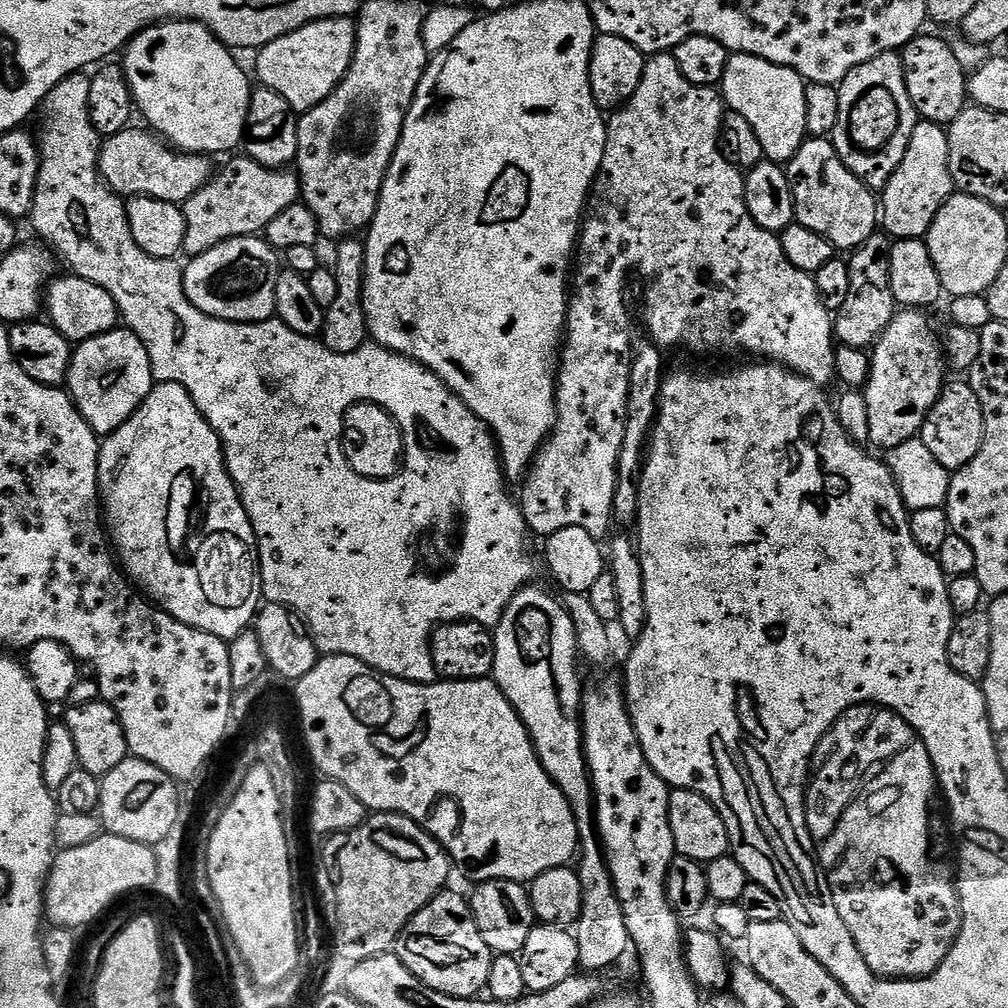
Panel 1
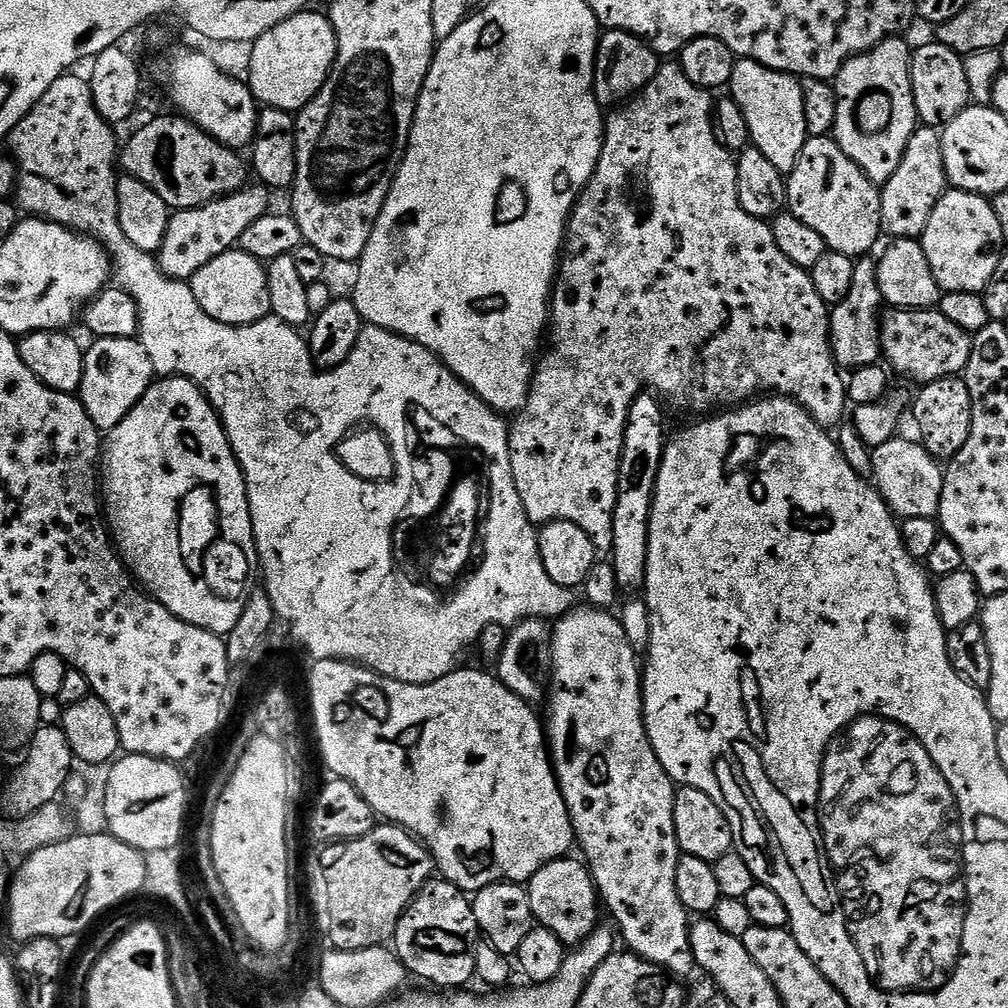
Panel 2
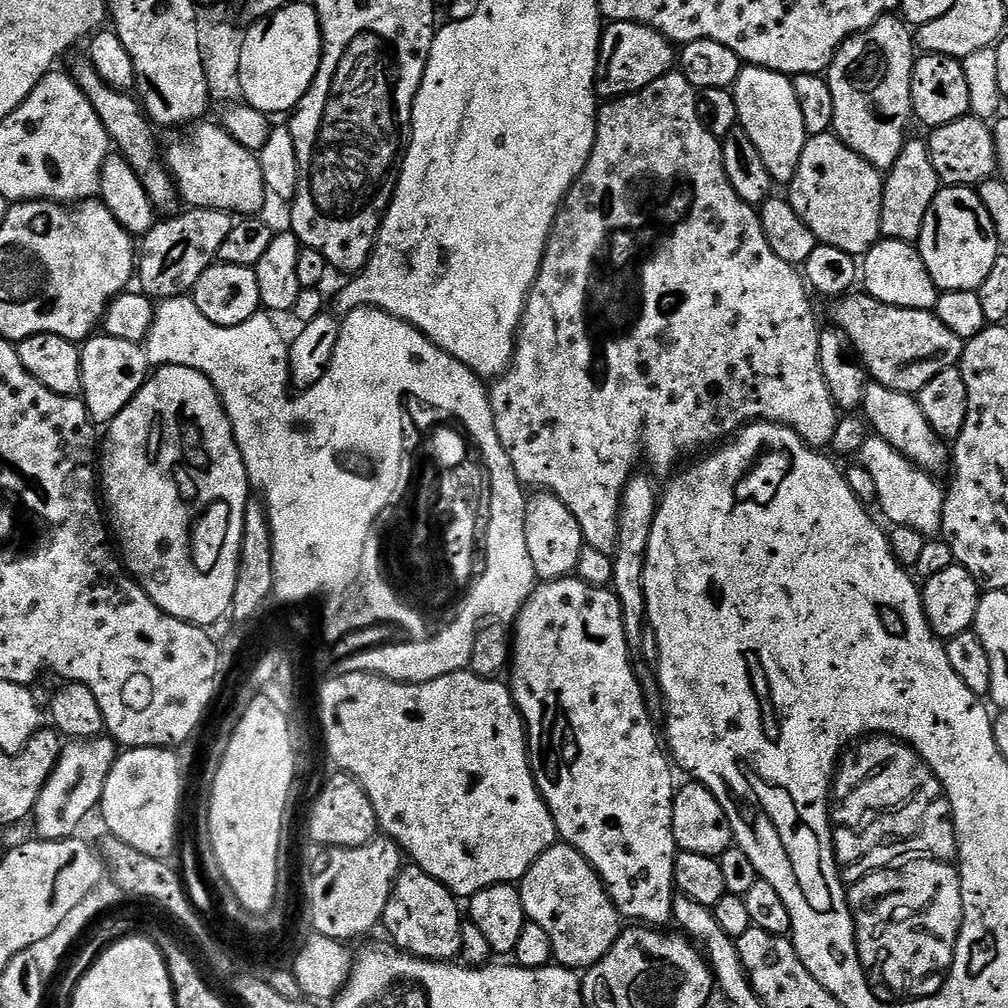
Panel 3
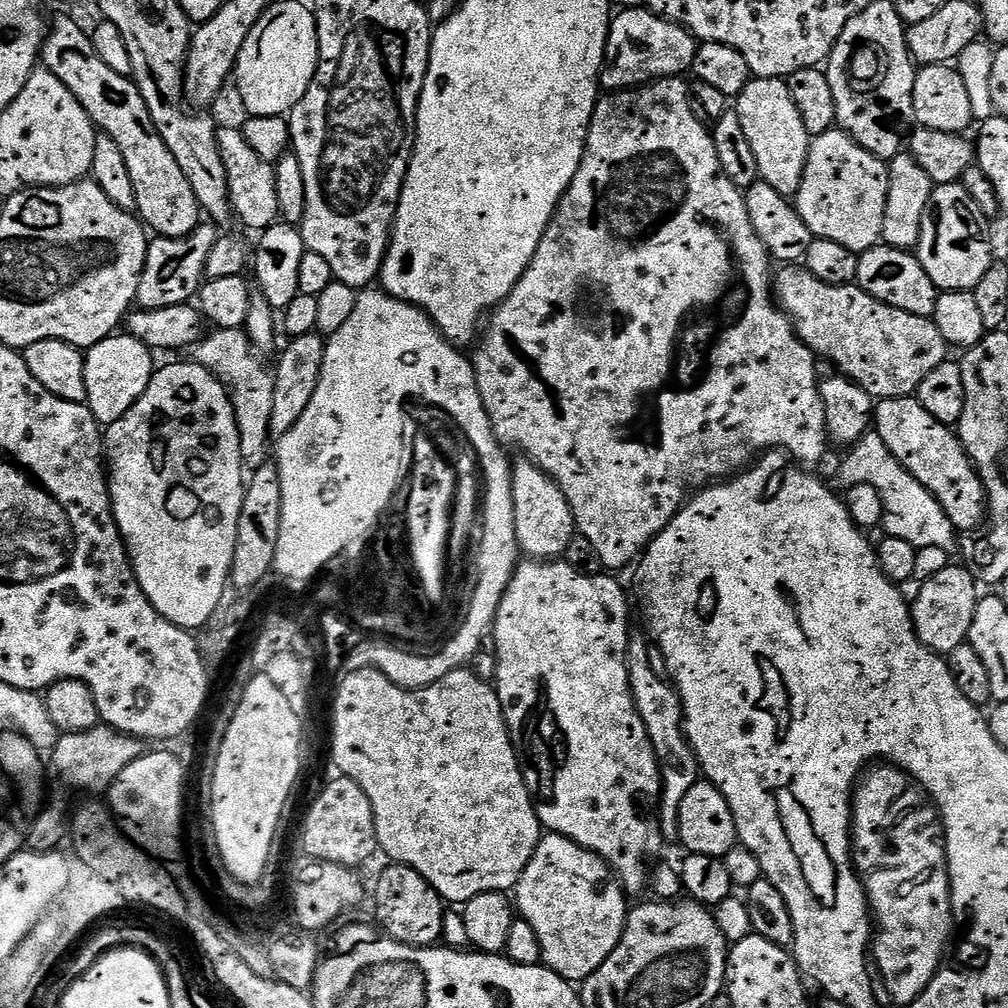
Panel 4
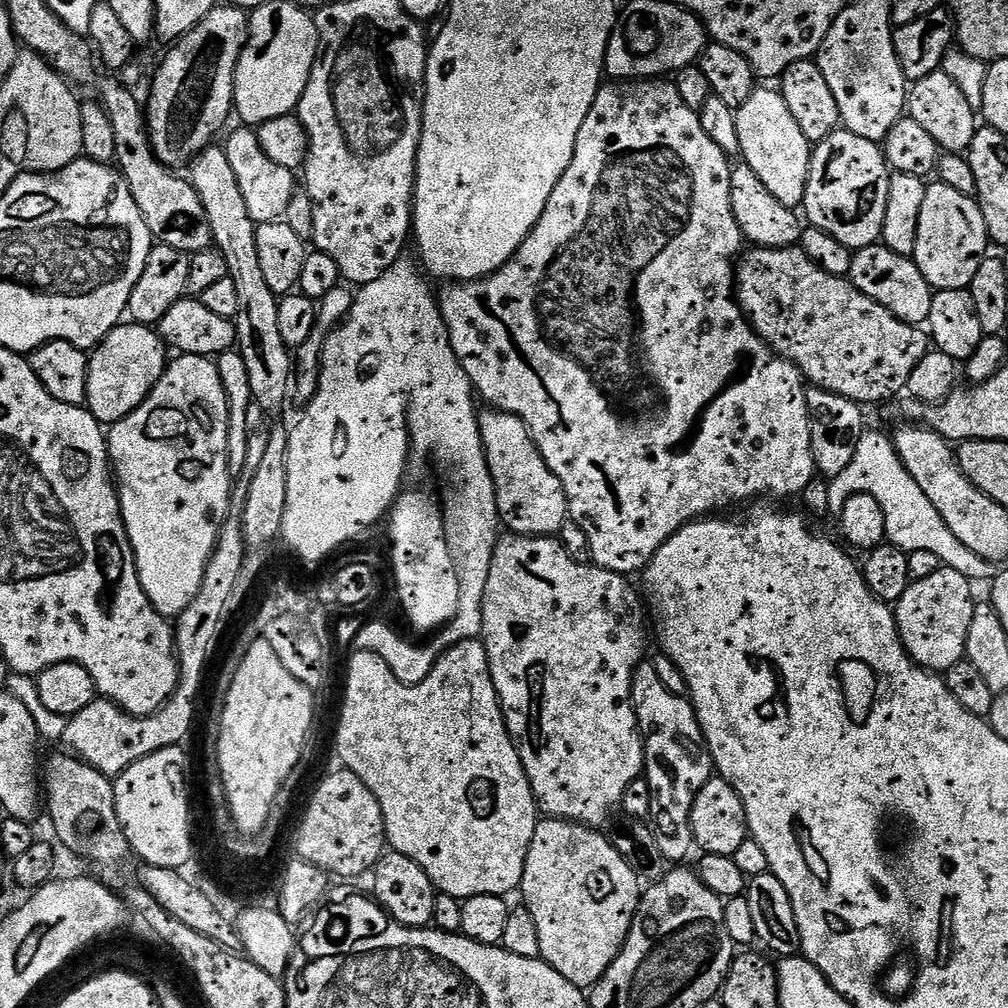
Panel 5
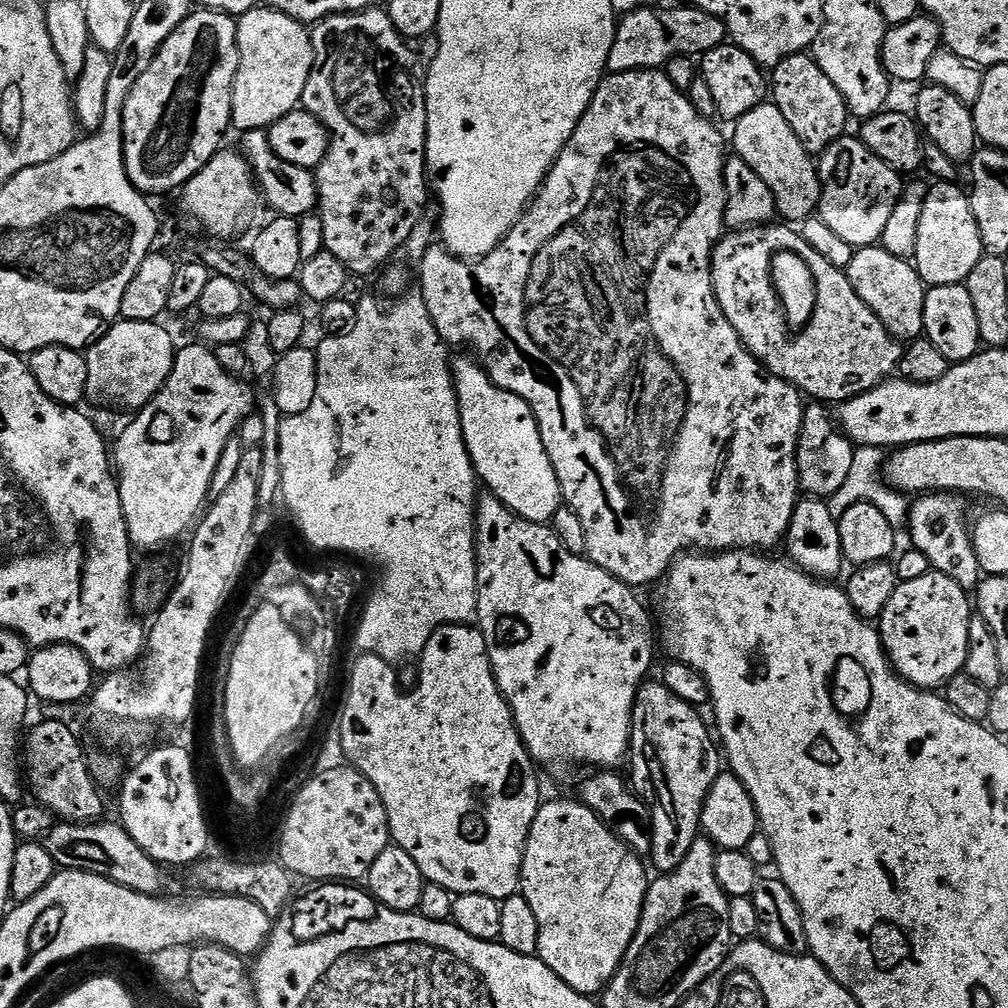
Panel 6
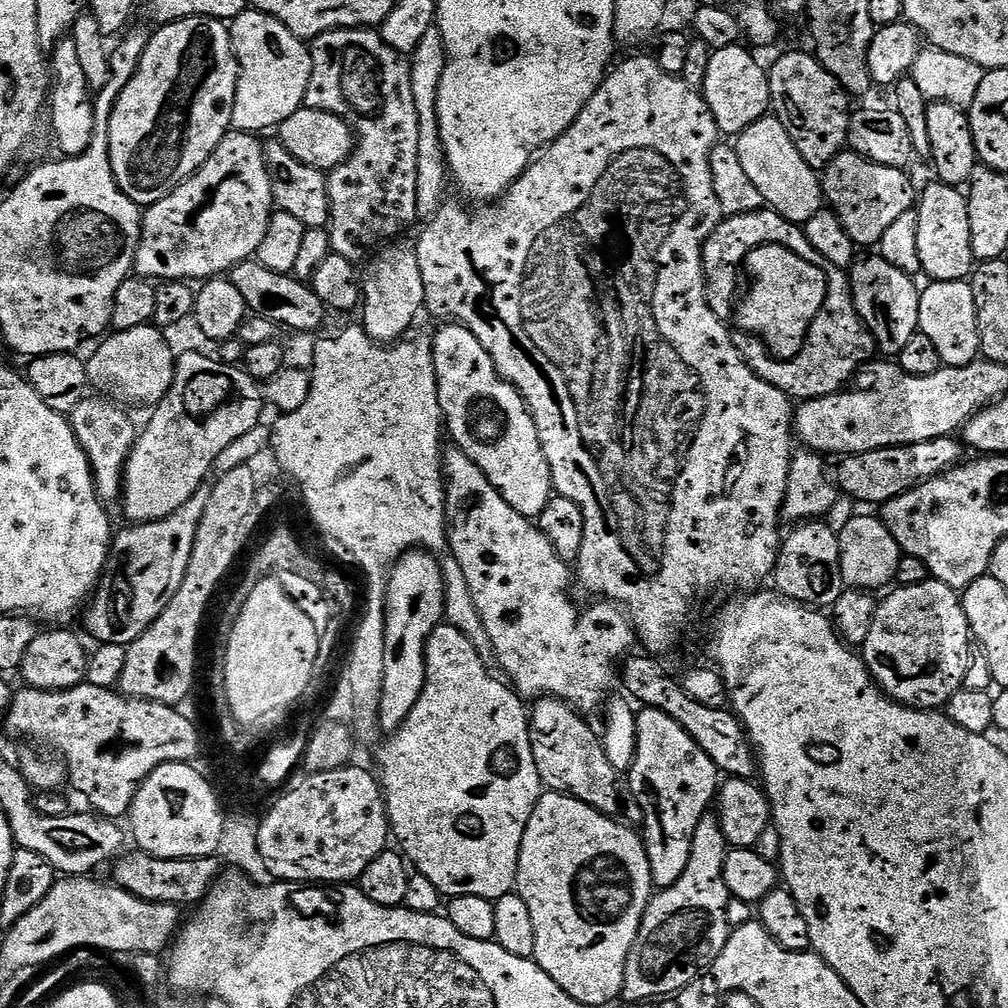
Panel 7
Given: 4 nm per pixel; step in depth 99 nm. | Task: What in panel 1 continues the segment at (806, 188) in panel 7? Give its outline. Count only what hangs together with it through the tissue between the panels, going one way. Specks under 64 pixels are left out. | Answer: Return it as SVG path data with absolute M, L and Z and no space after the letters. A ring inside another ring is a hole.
M729 55L722 81L722 99L731 111L742 114L742 118L750 122L754 134L758 134L758 142L762 142L765 157L773 164L787 165L804 145L808 136L806 81L794 70L757 56Z

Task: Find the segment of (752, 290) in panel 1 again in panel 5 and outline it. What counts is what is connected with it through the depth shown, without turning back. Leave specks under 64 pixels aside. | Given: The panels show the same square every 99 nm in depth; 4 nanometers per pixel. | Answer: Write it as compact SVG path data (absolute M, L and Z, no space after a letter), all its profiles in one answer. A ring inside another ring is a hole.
M649 78L649 79L646 79L646 80L622 80L622 81L619 81L619 82L604 82L604 83L601 83L601 86L600 86L600 89L599 89L599 90L598 90L598 94L597 94L597 95L596 95L596 97L595 97L595 98L594 98L594 106L590 106L590 114L586 114L586 122L582 122L582 130L578 130L578 138L577 138L577 139L576 139L576 145L575 145L575 146L574 146L574 158L570 158L570 166L569 166L569 167L568 167L568 169L567 169L567 170L566 170L566 174L562 174L562 178L558 178L558 186L554 186L554 194L550 194L550 202L546 202L546 210L542 210L542 218L541 218L541 219L540 219L540 221L538 221L538 222L537 222L537 223L536 223L536 225L535 225L535 226L534 226L534 230L533 230L533 231L532 231L532 233L531 233L531 234L529 234L529 236L528 236L528 237L527 237L527 238L526 238L526 242L522 242L522 246L521 246L521 247L520 247L520 249L519 249L519 250L517 250L517 252L516 252L516 253L514 253L514 255L513 255L513 256L512 256L512 257L510 257L510 258L509 258L509 259L508 259L508 261L506 261L506 263L504 263L504 265L502 265L502 267L500 267L500 269L498 269L498 270L497 270L497 271L496 271L496 272L491 272L491 274L490 274L490 275L489 275L489 276L483 276L483 278L482 278L482 279L481 279L481 280L466 280L466 281L463 281L463 282L448 282L448 283L445 283L445 284L444 284L444 285L443 285L443 287L441 287L441 288L444 288L444 289L442 289L442 290L441 290L441 289L439 289L439 292L438 292L438 299L439 299L439 301L440 301L440 313L441 313L441 314L442 314L442 318L443 318L443 319L444 319L444 321L445 321L445 322L446 322L446 330L447 330L447 331L448 331L448 333L449 333L449 334L450 334L450 346L451 346L451 347L452 347L452 349L453 349L453 350L454 350L454 354L455 354L455 355L456 355L456 357L457 357L457 358L458 358L458 362L459 362L459 363L460 363L460 365L461 365L461 366L462 366L462 370L466 370L466 374L467 374L467 375L468 375L468 377L469 377L469 378L470 378L470 382L471 382L471 383L472 383L472 387L473 387L473 389L474 389L474 392L475 392L475 395L476 395L476 396L477 396L477 397L479 397L479 399L480 399L480 400L481 400L481 401L483 401L483 403L484 403L484 400L485 400L485 402L486 402L486 403L488 403L488 404L485 404L485 405L488 405L488 406L491 406L491 407L492 407L492 408L493 408L493 409L496 409L496 410L499 410L499 411L501 411L501 412L509 412L509 414L511 414L511 416L517 416L517 418L518 418L518 419L519 419L519 420L520 420L520 421L521 421L521 422L523 422L523 423L524 423L524 425L525 425L525 426L527 426L527 427L528 427L528 429L529 429L529 430L530 430L530 434L531 434L531 435L532 435L532 441L534 441L534 443L535 443L535 444L536 444L536 449L538 449L538 451L539 451L539 452L540 452L540 453L541 453L541 454L542 454L542 458L543 458L543 459L544 459L544 461L545 461L545 462L546 462L546 466L550 466L550 470L551 470L551 471L552 471L552 473L554 473L554 474L555 474L555 475L556 475L556 477L557 477L557 478L558 478L558 482L562 482L562 486L563 486L563 487L564 487L564 493L565 493L565 494L566 494L566 498L567 498L567 499L568 499L568 515L569 515L569 517L570 517L570 520L571 520L571 523L573 523L573 524L577 524L577 525L578 525L578 526L582 526L582 530L586 530L586 534L587 534L587 535L588 535L588 537L589 537L589 538L590 538L590 550L591 550L591 551L592 551L592 563L593 563L593 564L595 564L595 565L596 565L596 567L598 567L598 568L605 568L605 569L606 569L606 570L610 570L610 571L611 571L611 572L618 572L618 573L621 573L621 574L629 574L629 573L628 573L628 572L636 572L636 571L637 571L637 572L636 572L636 573L639 573L639 572L640 572L640 571L641 571L641 570L643 570L643 569L645 569L645 568L647 568L647 567L648 567L648 563L650 563L650 562L651 562L651 561L652 561L652 559L653 559L653 558L654 558L654 554L655 554L655 553L656 553L656 552L657 552L657 551L658 551L658 549L660 549L660 548L661 548L661 546L663 546L663 544L664 544L664 543L666 543L666 541L667 541L667 540L669 540L669 538L671 538L671 537L672 537L672 535L674 535L674 534L675 534L675 533L676 533L676 532L677 532L677 531L678 531L678 530L679 530L679 528L684 528L684 527L686 527L686 526L687 526L687 525L688 525L688 524L690 524L690 523L692 523L692 521L694 521L694 520L698 520L698 519L701 519L701 518L704 518L704 517L707 517L707 516L708 516L708 515L709 515L709 514L720 514L720 513L723 513L723 512L720 512L720 511L722 511L722 510L723 510L723 508L732 508L732 507L734 507L734 506L735 506L735 504L740 504L740 503L742 503L742 502L743 502L743 500L752 500L752 499L753 499L753 500L752 500L752 501L755 501L755 500L756 500L756 499L757 499L757 498L760 498L760 497L756 497L756 498L755 498L755 496L760 496L760 495L762 495L762 494L763 494L763 492L773 492L773 494L774 494L774 495L776 495L776 496L796 496L796 497L799 497L799 496L800 496L800 495L801 495L801 493L803 493L803 491L804 491L804 488L805 488L805 486L807 486L807 485L808 485L808 483L810 483L810 481L811 481L811 480L812 480L812 479L814 479L814 477L815 477L815 476L816 476L816 475L817 475L817 471L816 471L816 463L815 463L815 462L814 462L814 454L813 454L813 453L812 453L812 451L811 451L811 450L810 450L810 418L809 418L809 417L808 417L808 407L807 407L807 406L806 406L806 381L805 381L805 379L804 379L804 376L803 376L803 375L802 375L802 374L801 374L801 372L799 372L799 371L798 371L798 370L797 370L797 368L796 368L796 366L795 366L795 365L794 365L794 364L792 364L792 363L791 363L791 362L790 362L790 361L789 361L789 360L783 360L783 358L781 358L781 357L780 357L780 355L779 355L779 354L778 354L778 353L777 353L777 352L776 352L776 351L775 351L775 350L774 350L774 349L773 349L773 348L771 348L771 346L769 346L769 345L768 345L768 343L766 343L766 341L765 341L765 340L764 340L764 339L762 339L762 338L761 338L761 337L760 337L760 336L759 336L759 334L757 334L757 333L756 333L756 331L755 331L755 330L754 330L754 329L753 329L753 328L752 328L752 325L751 325L751 324L749 324L749 322L748 322L748 320L747 320L747 318L746 318L746 317L744 317L744 312L743 312L743 311L742 311L742 309L740 309L740 305L739 305L739 304L737 304L737 303L736 303L736 298L735 298L735 295L734 295L734 265L735 265L735 264L736 264L736 263L737 263L737 260L738 260L738 257L739 257L739 256L740 256L740 255L741 255L741 252L742 252L742 249L743 249L743 248L744 248L744 247L745 247L745 244L746 244L746 241L745 241L745 239L744 239L744 235L743 235L743 234L742 234L742 230L741 230L741 229L740 229L740 227L739 227L739 226L738 226L738 222L737 222L737 221L736 221L736 219L735 219L735 218L734 218L734 210L733 210L733 209L732 209L732 207L731 207L731 206L730 206L730 178L731 178L731 177L732 177L732 169L733 169L733 165L732 165L732 164L731 164L731 163L730 163L730 158L729 158L729 156L727 156L727 155L726 155L726 154L722 154L722 150L718 150L718 146L717 146L717 144L715 144L715 143L714 143L714 141L713 141L713 140L711 140L711 139L710 139L710 138L709 138L709 137L708 137L708 135L707 135L707 134L706 134L706 130L702 130L702 122L701 122L701 121L700 121L700 113L699 113L699 112L695 112L695 111L694 111L694 110L690 110L690 106L686 106L686 102L682 102L682 98L681 98L681 97L680 97L680 96L679 96L679 94L678 94L678 90L677 90L677 89L676 89L676 85L675 85L675 83L672 83L672 82L669 82L669 81L668 81L668 80L667 80L667 79L664 79L664 78Z

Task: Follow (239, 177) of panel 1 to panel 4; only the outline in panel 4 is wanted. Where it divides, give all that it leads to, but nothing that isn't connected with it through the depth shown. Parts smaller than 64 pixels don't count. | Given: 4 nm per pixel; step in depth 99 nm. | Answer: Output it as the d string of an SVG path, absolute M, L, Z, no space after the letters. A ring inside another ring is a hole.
M204 222L190 235L182 238L161 236L153 239L149 243L142 278L138 282L136 304L141 309L145 309L169 308L189 303L199 293L200 286L206 279L204 275L206 254L210 254L217 235L217 225L212 222Z

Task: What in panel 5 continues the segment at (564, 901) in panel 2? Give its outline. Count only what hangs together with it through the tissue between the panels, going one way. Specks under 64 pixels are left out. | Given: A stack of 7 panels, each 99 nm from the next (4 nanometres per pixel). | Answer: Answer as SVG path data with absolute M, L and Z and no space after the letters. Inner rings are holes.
M541 819L530 842L530 854L526 854L526 870L518 889L519 895L524 895L523 907L534 914L534 926L538 926L540 959L576 990L591 989L602 974L606 974L614 958L618 958L642 895L641 878L615 848L613 841L607 840L602 833L587 824L577 824L575 820Z

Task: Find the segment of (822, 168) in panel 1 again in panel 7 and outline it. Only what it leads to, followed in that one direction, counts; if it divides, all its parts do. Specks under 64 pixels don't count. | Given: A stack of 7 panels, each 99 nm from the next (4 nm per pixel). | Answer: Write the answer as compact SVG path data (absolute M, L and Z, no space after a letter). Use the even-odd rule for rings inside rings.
M851 150L841 152L823 169L822 187L827 207L840 219L853 244L879 245L882 234L890 230L891 224L902 218L902 214L913 211L918 192L912 189L908 174L902 168L878 166Z

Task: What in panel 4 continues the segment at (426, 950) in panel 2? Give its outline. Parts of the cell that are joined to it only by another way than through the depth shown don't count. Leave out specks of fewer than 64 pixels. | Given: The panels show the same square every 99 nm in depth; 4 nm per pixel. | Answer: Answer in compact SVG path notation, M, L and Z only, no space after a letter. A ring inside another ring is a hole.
M395 862L376 880L376 916L383 931L404 944L436 946L441 943L446 923L446 901L418 870Z

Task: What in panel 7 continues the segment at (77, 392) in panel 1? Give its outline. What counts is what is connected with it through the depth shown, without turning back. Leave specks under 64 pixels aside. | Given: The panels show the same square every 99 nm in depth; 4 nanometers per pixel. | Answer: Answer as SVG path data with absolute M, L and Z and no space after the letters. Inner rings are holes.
M143 324L134 330L113 331L99 341L96 353L87 357L88 383L99 395L121 405L159 404L168 395L176 373L177 353L172 353L163 331Z

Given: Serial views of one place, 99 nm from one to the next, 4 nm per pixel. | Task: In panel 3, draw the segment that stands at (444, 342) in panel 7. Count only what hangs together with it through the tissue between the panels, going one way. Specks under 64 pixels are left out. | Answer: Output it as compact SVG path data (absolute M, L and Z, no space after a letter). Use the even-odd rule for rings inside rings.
M543 490L537 491L528 500L526 539L536 575L544 582L571 577L586 543L578 518L574 518L572 511L557 496Z

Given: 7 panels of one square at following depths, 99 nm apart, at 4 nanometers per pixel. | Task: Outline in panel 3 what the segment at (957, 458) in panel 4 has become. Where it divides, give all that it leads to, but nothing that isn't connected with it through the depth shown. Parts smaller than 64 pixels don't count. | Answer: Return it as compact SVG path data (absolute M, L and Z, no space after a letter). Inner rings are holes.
M872 382L864 392L862 412L870 421L871 431L875 435L890 442L890 446L894 446L907 460L913 460L925 472L940 474L944 467L949 467L949 445L932 429L930 422L926 422L926 414L922 414L922 406L915 395L890 390L886 386Z

